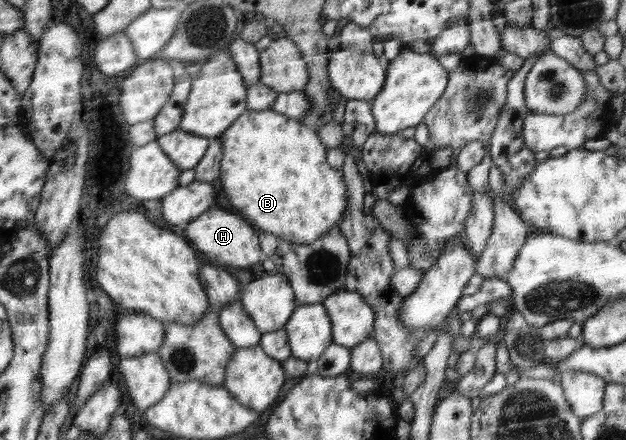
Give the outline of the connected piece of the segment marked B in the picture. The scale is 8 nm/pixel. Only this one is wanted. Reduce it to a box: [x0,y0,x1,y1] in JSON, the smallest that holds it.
[220,108,349,245]

